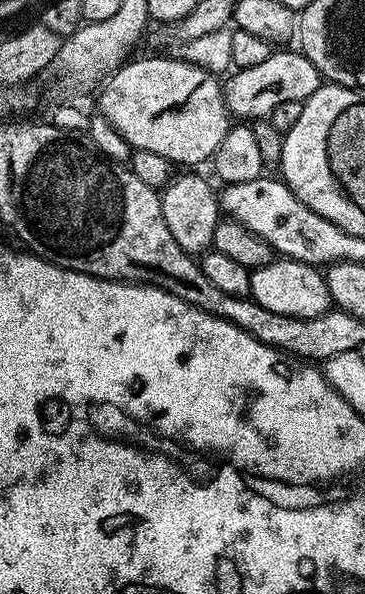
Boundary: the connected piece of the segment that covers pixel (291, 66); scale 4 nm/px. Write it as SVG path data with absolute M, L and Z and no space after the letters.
M287 51L272 52L271 57L258 67L240 69L226 78L228 81L225 81L225 100L227 112L232 118L267 119L270 118L273 107L290 101L308 101L313 91L319 89L321 78L310 59L302 51L283 52Z

